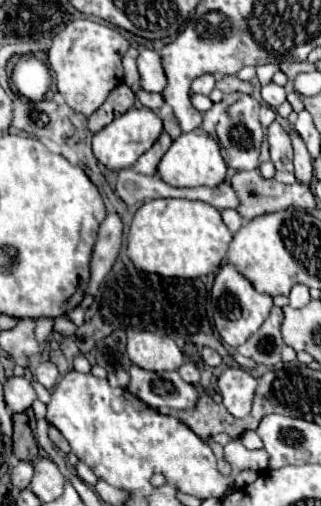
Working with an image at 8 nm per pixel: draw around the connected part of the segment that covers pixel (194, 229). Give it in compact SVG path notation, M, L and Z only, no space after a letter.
M159 198L145 202L133 216L127 256L137 270L165 278L199 278L215 272L225 260L231 232L217 208L181 198Z

